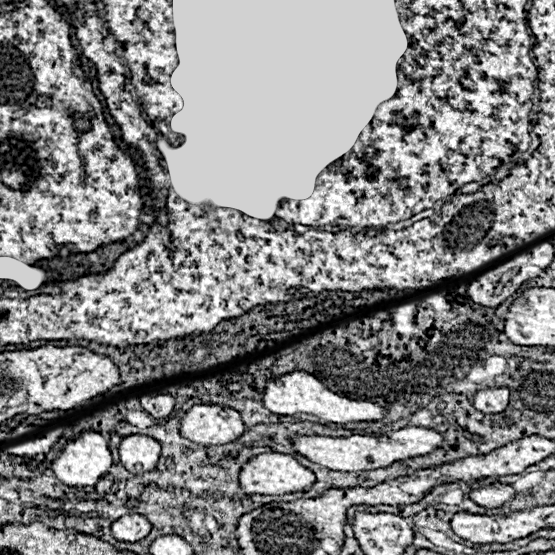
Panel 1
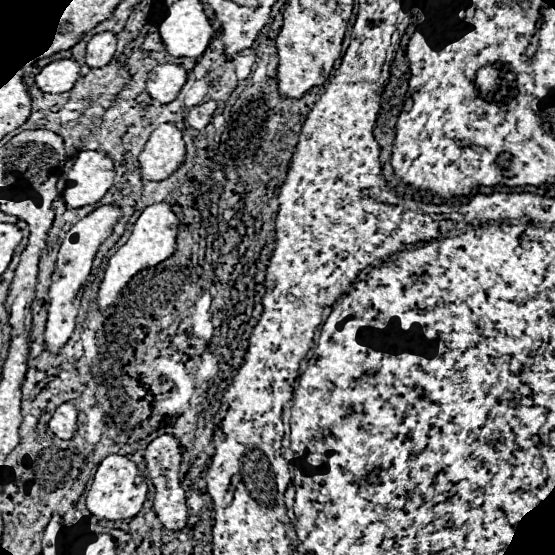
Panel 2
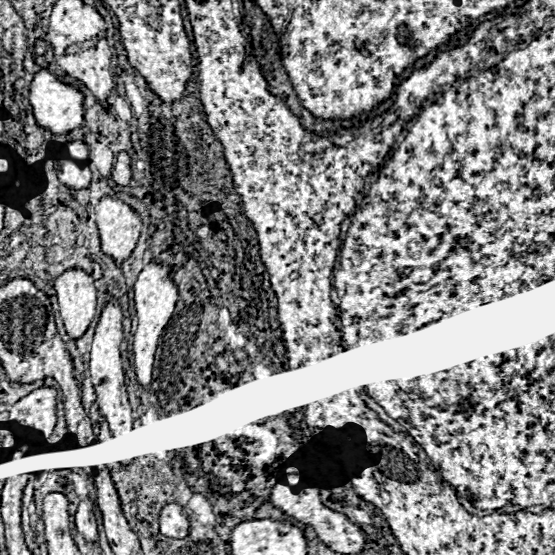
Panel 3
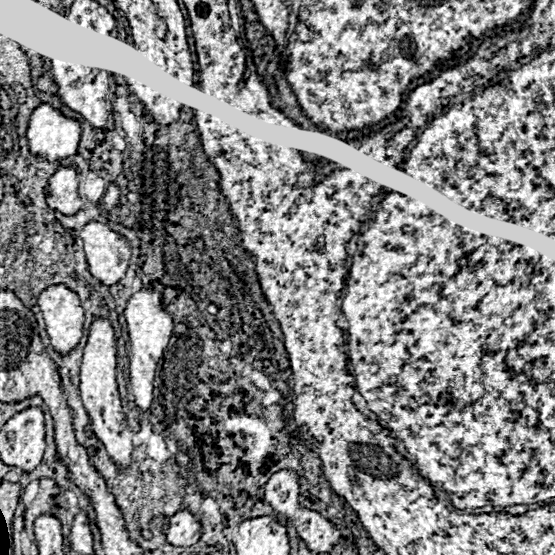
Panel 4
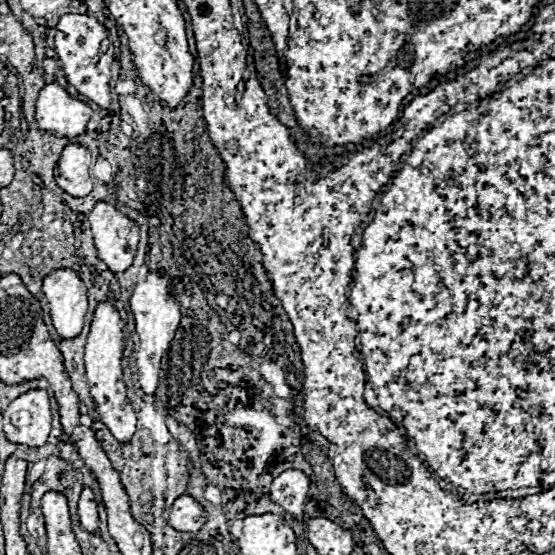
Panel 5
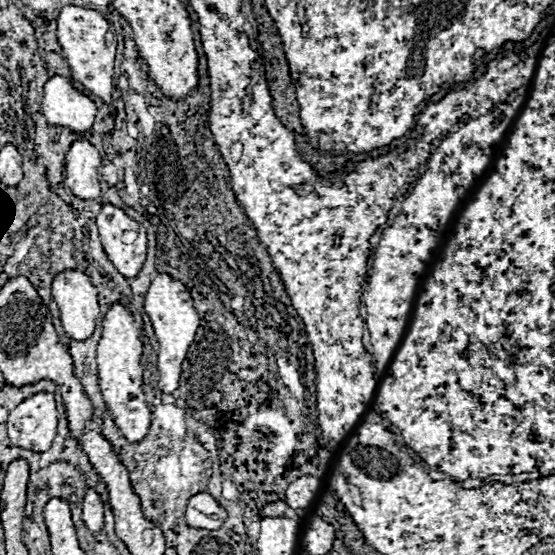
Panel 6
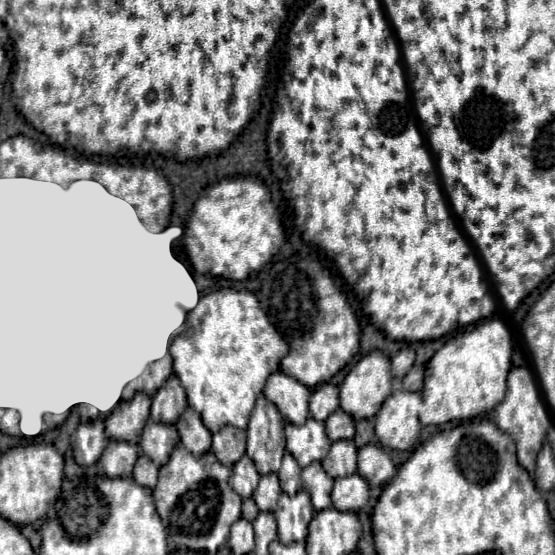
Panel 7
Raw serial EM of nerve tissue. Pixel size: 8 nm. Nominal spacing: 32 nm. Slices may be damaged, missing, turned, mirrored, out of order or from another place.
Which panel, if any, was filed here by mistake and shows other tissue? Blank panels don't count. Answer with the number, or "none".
7

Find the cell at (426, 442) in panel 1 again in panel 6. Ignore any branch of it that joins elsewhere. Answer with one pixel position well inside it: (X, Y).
(120, 349)

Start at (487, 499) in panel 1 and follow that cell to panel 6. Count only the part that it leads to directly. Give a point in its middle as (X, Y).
(93, 511)

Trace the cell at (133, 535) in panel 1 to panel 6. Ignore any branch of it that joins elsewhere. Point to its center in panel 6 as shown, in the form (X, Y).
(9, 171)

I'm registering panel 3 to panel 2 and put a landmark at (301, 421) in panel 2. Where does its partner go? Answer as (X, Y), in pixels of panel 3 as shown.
(383, 396)

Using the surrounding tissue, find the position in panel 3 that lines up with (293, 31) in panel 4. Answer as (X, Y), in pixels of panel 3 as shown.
(290, 19)

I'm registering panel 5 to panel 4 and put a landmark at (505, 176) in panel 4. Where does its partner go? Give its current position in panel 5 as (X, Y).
(492, 183)

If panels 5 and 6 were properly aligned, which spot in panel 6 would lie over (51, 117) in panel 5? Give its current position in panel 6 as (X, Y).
(56, 114)

